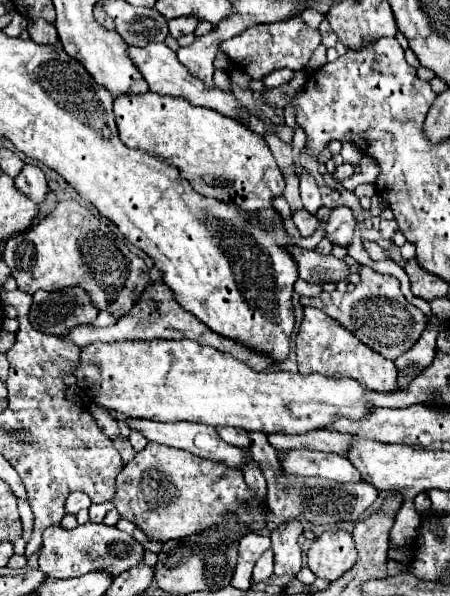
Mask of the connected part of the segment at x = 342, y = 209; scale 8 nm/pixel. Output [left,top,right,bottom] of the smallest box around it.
[326,206,354,246]

